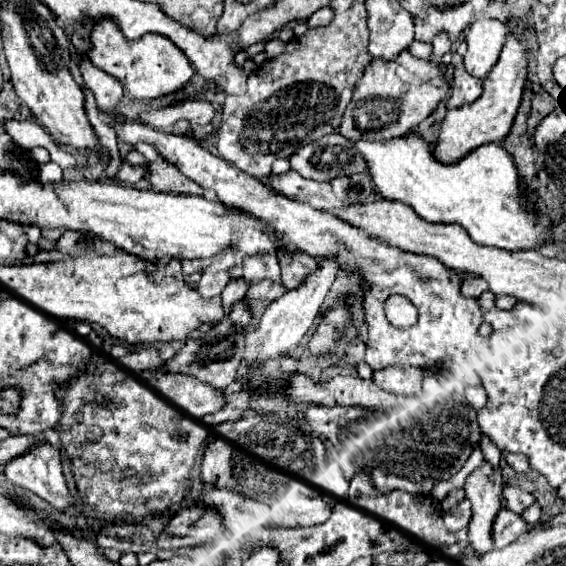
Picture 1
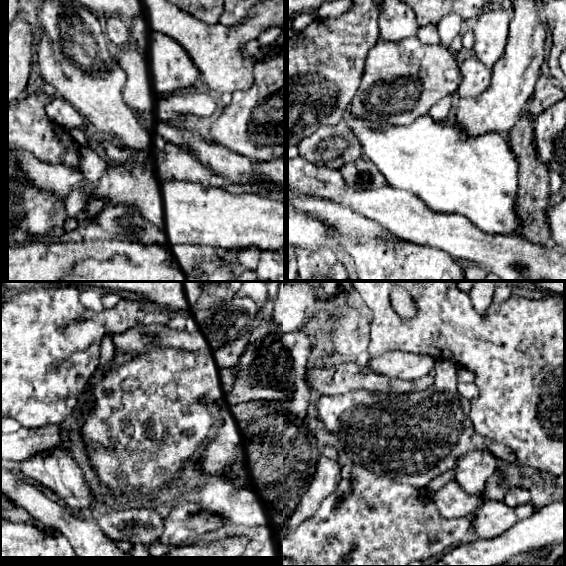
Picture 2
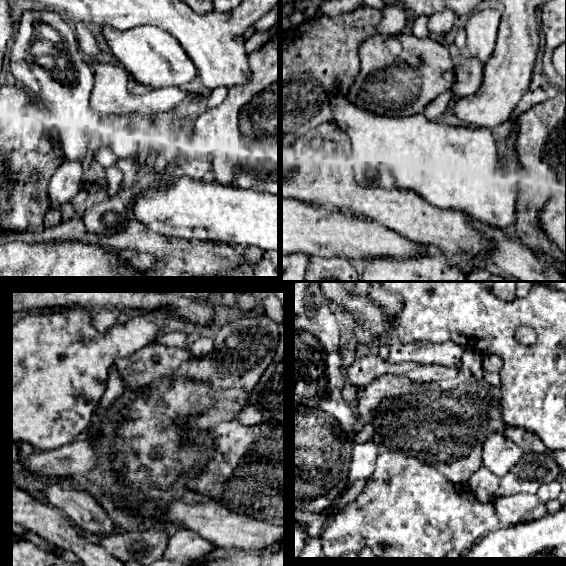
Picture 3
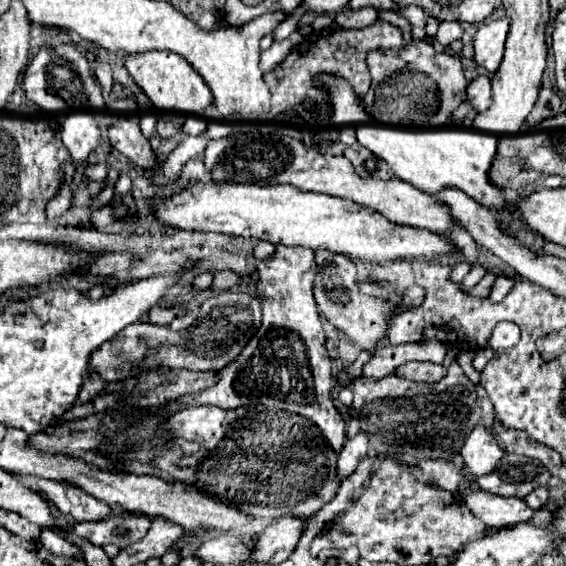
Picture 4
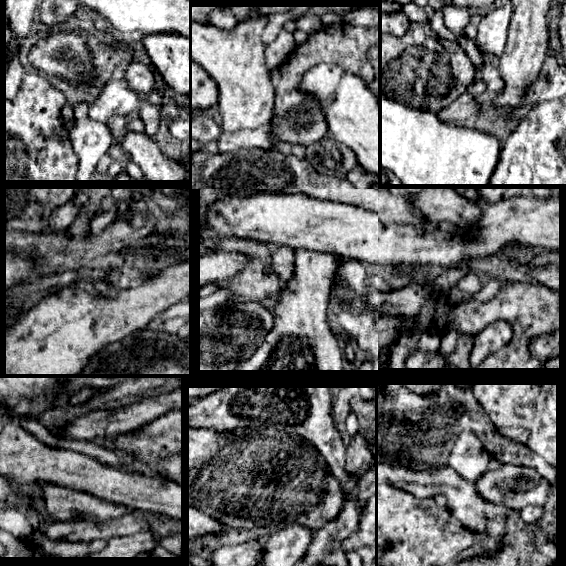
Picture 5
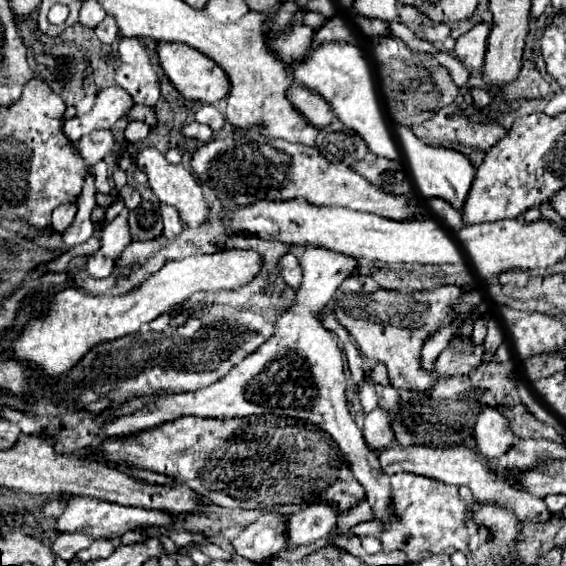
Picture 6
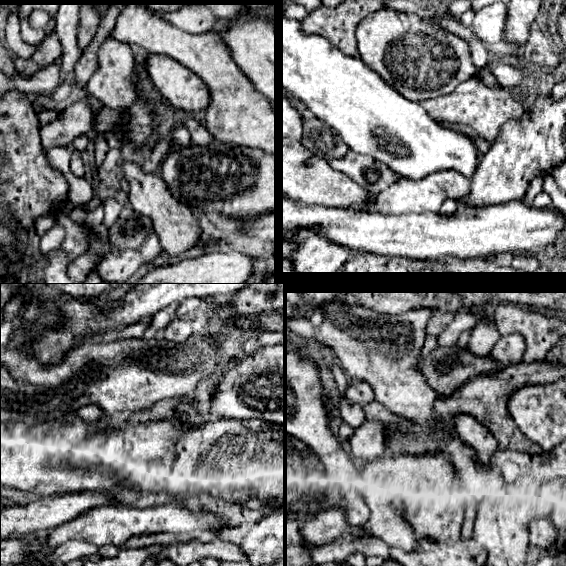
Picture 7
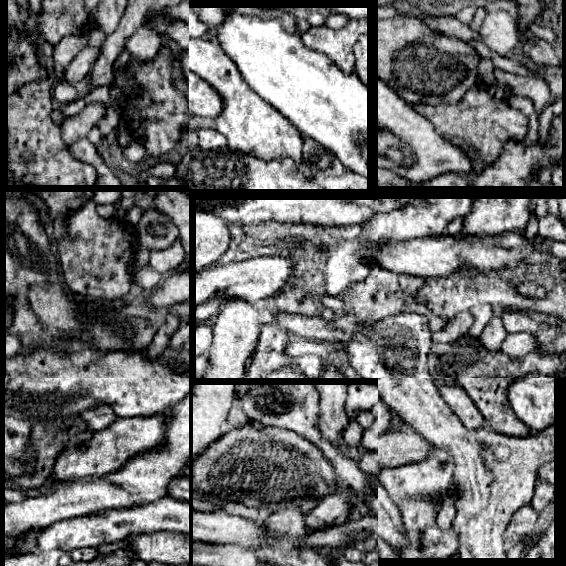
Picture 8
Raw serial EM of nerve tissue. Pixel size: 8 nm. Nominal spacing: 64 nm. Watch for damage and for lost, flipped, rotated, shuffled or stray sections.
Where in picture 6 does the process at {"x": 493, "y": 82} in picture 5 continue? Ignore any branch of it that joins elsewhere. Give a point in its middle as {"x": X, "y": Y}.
{"x": 482, "y": 98}

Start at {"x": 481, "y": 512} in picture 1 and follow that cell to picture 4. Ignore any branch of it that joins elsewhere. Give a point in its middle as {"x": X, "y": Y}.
{"x": 482, "y": 456}

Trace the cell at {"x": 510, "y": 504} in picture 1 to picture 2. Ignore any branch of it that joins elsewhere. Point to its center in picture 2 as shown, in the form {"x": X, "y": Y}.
{"x": 518, "y": 495}

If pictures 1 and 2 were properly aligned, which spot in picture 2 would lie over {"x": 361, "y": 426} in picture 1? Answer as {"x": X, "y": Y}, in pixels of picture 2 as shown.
{"x": 359, "y": 412}

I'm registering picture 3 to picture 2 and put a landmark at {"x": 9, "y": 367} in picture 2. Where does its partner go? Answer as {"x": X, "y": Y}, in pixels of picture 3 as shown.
{"x": 17, "y": 390}

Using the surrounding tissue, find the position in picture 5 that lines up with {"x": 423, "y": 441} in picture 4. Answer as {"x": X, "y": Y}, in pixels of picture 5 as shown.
{"x": 413, "y": 453}

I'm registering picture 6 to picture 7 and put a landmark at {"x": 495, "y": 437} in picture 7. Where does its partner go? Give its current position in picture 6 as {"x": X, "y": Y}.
{"x": 512, "y": 421}

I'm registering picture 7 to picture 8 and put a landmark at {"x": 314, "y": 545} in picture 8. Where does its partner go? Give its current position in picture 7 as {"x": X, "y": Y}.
{"x": 320, "y": 548}

